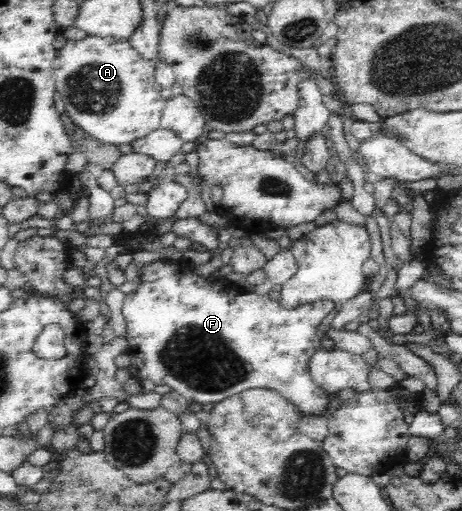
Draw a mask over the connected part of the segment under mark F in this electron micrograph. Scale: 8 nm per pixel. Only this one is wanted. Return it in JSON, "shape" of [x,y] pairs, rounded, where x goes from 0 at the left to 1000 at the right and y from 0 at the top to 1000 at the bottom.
{"shape":[[[348,507],[331,511],[329,515],[305,521],[303,548],[297,566],[275,575],[264,601],[264,614],[273,628],[273,663],[279,667],[281,683],[275,691],[281,699],[279,726],[286,738],[305,740],[307,744],[325,742],[335,753],[361,753],[374,765],[390,769],[405,779],[411,789],[439,789],[455,796],[502,773],[513,773],[526,763],[539,761],[576,761],[600,765],[613,781],[619,781],[643,798],[643,804],[654,814],[706,814],[708,800],[712,800],[712,773],[701,761],[695,761],[673,738],[667,716],[671,695],[680,687],[695,681],[695,659],[688,654],[688,640],[695,628],[716,613],[723,605],[723,593],[712,587],[690,587],[677,593],[658,593],[647,601],[621,605],[613,601],[602,587],[582,583],[582,575],[558,577],[552,571],[519,569],[504,575],[504,554],[489,546],[455,546],[418,538],[413,526],[396,526],[387,523],[387,511],[370,513],[368,509]]]}

